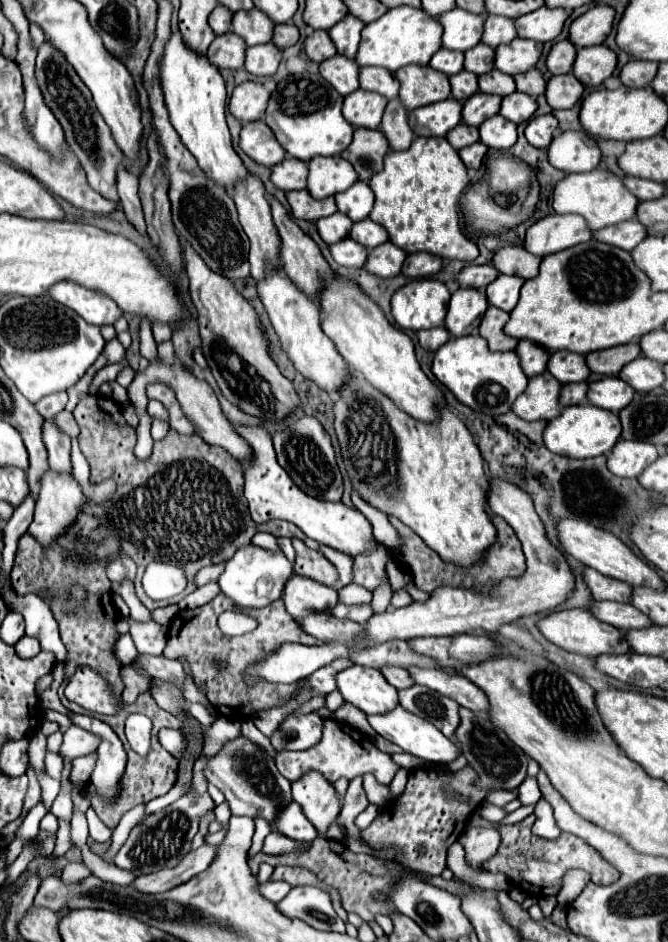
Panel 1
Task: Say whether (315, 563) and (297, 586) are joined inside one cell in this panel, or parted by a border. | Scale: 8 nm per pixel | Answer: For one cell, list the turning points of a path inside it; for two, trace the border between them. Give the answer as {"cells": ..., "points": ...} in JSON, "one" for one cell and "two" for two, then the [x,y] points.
{"cells":"two","points":[[294,573],[315,580],[316,583],[336,588],[336,591],[339,592]]}

